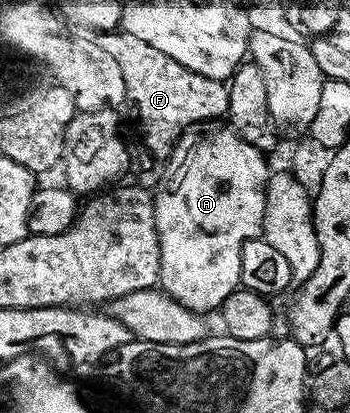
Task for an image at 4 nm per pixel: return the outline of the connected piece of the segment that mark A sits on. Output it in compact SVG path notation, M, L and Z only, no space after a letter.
M224 129L224 131L211 131L208 135L203 135L183 156L174 164L173 170L170 172L169 178L166 180L167 191L160 190L157 195L155 205L155 224L159 230L159 281L158 286L169 297L173 297L181 305L185 305L190 311L198 311L200 313L208 313L214 309L222 308L225 297L229 297L229 293L233 293L240 286L239 274L241 273L241 249L250 239L257 239L263 235L263 219L267 215L267 186L269 180L269 170L267 171L267 163L264 152L257 150L253 145L249 145L249 141L245 141L236 131Z

